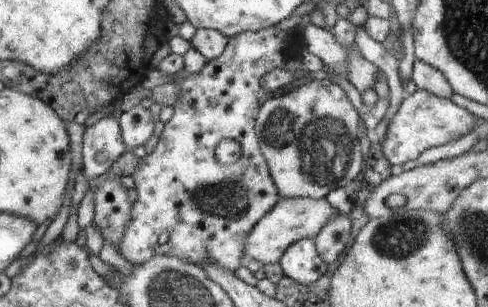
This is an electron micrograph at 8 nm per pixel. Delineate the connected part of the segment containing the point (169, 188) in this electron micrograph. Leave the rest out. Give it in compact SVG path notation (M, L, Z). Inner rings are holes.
M294 22L276 23L261 31L241 32L227 37L223 54L209 60L197 74L187 70L173 74L175 86L181 90L179 100L173 104L173 116L165 124L155 150L141 158L139 166L135 166L135 172L131 174L137 200L131 204L129 222L123 230L123 240L119 242L118 250L123 258L132 264L143 264L155 254L169 254L199 267L203 262L213 262L233 273L246 265L247 234L281 199L271 180L267 162L259 150L257 136L253 136L255 116L261 106L272 98L272 92L261 86L261 78L273 69L285 68L289 60L299 58L304 48L304 36L301 32L295 32ZM223 138L237 140L245 154L241 156L245 160L245 172L237 182L227 182L221 172L221 164L215 160L215 149Z

